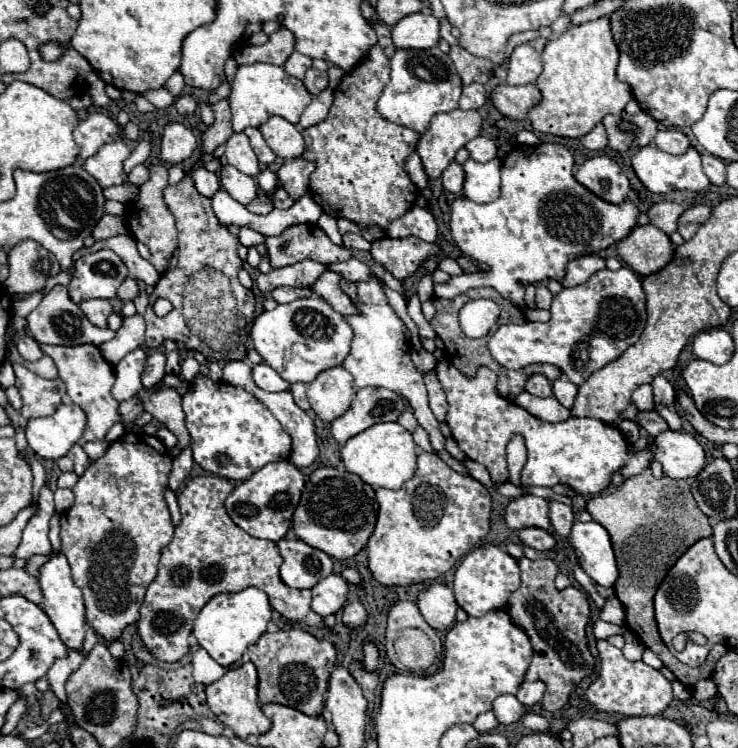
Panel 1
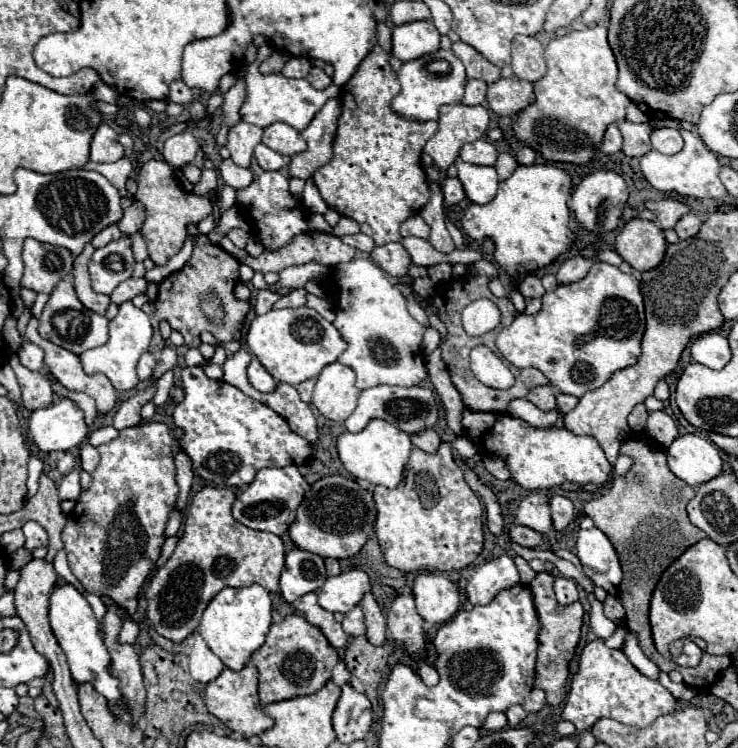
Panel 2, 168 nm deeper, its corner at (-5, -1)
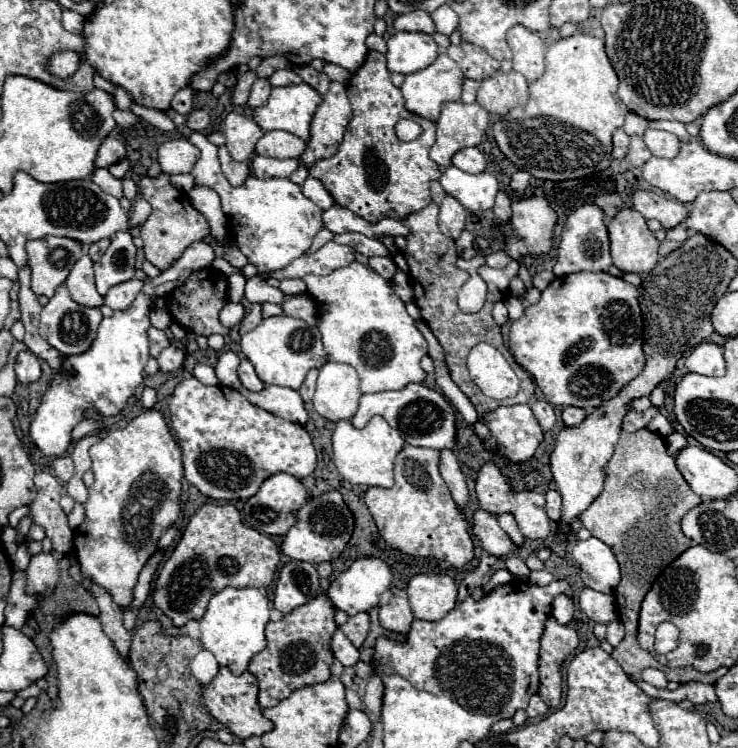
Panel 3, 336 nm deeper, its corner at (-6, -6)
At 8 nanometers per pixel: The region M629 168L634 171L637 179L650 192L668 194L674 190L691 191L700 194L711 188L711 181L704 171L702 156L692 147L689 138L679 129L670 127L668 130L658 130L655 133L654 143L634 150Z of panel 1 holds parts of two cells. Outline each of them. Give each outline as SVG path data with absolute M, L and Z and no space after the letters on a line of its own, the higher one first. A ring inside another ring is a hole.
M670 127L668 130L658 130L655 133L653 145L662 152L673 155L686 154L689 147L692 147L689 138L674 127Z
M655 145L643 146L634 150L629 168L634 171L637 179L650 192L655 194L668 194L674 190L691 191L691 193L700 194L701 191L707 191L711 188L711 181L707 179L704 171L702 156L694 147L689 147L686 154L673 155L662 152Z

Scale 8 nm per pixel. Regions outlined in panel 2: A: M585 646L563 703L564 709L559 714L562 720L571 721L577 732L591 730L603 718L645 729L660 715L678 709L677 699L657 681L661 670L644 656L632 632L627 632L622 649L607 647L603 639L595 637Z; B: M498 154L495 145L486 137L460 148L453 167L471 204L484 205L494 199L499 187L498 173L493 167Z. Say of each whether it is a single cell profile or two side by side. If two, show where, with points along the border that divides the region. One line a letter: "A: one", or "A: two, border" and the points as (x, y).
A: two, border (622, 649), (623, 654), (645, 676), (656, 680)
B: two, border (458, 158), (473, 164), (492, 166)

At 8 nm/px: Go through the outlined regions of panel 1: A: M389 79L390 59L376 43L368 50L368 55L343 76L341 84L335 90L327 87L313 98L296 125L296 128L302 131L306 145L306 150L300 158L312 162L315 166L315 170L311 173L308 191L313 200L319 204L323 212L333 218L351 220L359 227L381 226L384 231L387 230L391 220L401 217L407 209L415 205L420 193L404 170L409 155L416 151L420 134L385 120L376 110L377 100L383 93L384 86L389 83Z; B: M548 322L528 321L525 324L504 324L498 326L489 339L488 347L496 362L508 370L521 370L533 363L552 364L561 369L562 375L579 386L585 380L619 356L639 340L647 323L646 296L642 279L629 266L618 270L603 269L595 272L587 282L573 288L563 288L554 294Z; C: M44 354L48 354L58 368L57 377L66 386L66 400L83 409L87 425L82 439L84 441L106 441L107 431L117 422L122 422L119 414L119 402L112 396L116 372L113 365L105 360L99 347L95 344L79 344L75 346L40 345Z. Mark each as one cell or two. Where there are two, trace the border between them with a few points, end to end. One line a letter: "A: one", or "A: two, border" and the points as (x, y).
A: two, border (334, 90), (333, 100), (327, 115), (318, 123), (301, 130)
B: one
C: one

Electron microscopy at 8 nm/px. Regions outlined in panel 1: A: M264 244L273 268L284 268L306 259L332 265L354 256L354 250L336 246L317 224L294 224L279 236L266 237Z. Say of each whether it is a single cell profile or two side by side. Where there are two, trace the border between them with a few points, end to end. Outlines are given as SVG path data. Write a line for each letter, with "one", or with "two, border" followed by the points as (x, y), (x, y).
A: one

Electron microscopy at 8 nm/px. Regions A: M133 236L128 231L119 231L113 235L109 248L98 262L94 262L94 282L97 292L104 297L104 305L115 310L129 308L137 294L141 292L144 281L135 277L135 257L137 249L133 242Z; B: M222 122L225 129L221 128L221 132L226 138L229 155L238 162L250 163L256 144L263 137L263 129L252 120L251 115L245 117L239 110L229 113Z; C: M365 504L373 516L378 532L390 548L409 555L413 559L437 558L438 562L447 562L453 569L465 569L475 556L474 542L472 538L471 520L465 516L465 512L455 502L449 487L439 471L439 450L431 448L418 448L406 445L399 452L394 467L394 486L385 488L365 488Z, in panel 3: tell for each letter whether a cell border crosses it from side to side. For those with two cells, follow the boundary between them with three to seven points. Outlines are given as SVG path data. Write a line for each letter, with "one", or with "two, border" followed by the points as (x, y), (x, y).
A: two, border (134, 277), (113, 285), (104, 294), (104, 297)
B: one
C: one

